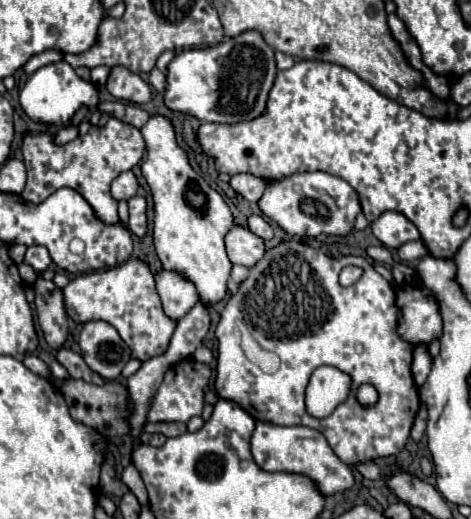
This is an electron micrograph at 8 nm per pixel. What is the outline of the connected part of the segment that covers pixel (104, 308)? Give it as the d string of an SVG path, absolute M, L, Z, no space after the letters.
M129 258L127 262L105 272L89 272L73 278L63 288L63 296L67 314L75 322L81 324L91 320L109 322L111 326L117 328L119 336L129 346L131 358L137 358L141 362L163 354L177 326L177 322L163 312L161 298L155 290L155 280L149 266L137 258Z

